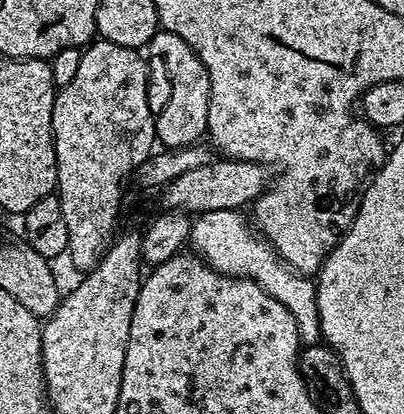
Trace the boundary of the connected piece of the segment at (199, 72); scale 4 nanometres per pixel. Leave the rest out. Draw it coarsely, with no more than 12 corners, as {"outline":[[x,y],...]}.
{"outline":[[180,35],[150,41],[166,64],[170,98],[154,118],[169,149],[208,127],[208,71]]}

